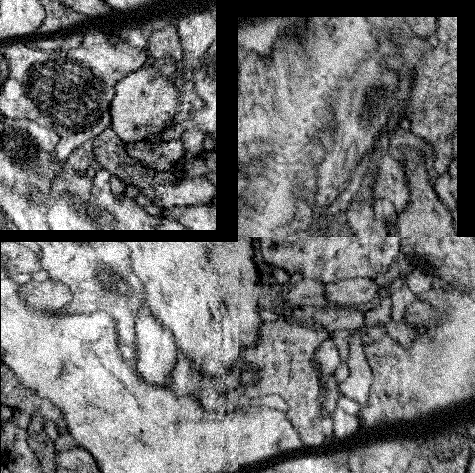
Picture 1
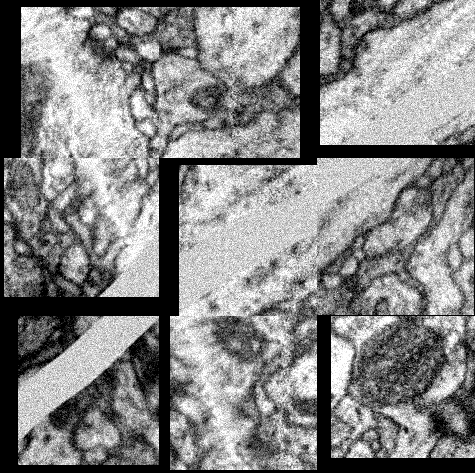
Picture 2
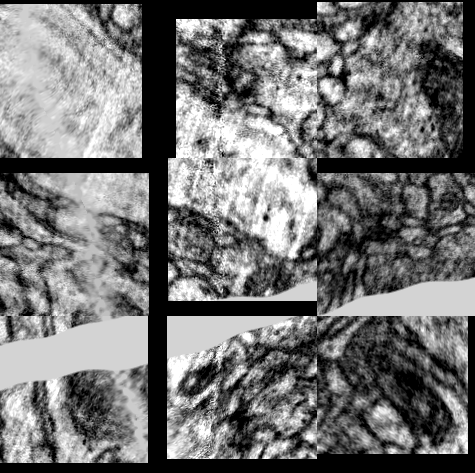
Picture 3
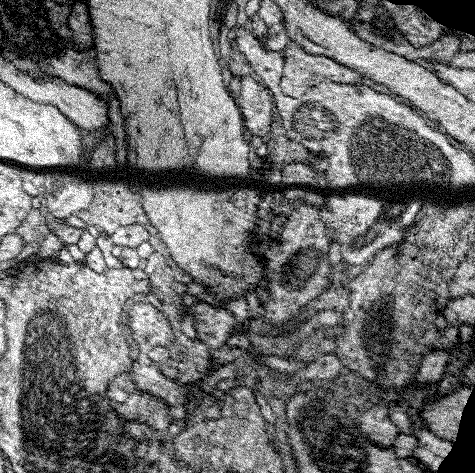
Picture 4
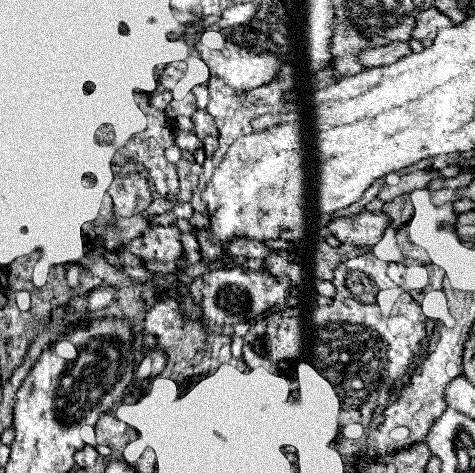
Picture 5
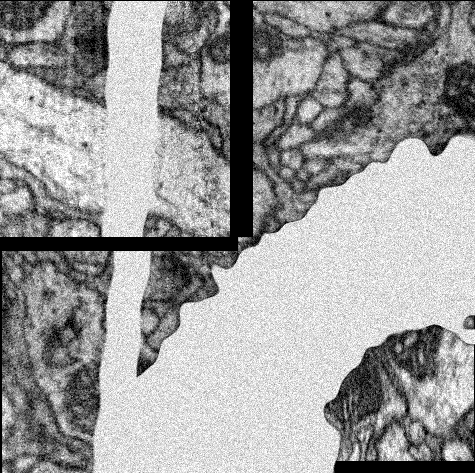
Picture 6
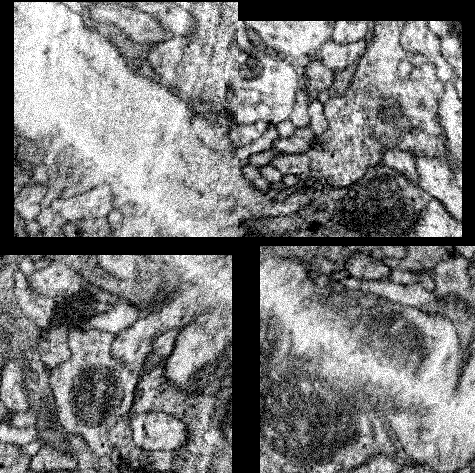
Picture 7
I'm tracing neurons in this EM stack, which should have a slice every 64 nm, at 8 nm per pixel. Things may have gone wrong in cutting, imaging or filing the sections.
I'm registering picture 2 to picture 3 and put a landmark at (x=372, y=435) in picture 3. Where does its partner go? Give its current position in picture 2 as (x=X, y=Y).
(x=118, y=447)

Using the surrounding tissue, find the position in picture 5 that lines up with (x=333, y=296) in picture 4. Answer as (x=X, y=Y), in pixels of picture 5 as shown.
(x=212, y=344)

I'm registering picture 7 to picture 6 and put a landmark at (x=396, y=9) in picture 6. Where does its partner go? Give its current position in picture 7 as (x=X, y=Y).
(x=340, y=28)

